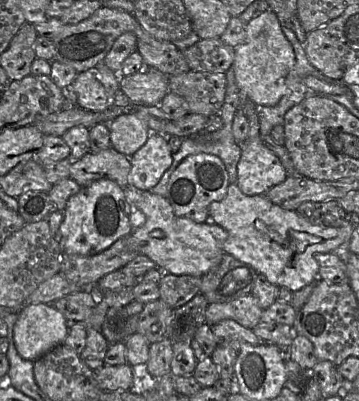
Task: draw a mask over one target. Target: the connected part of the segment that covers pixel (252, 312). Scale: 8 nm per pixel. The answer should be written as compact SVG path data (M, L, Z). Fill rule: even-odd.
M248 294L230 302L209 303L206 310L206 323L211 326L230 319L252 329L261 321L262 314L263 309L257 299L252 294Z

